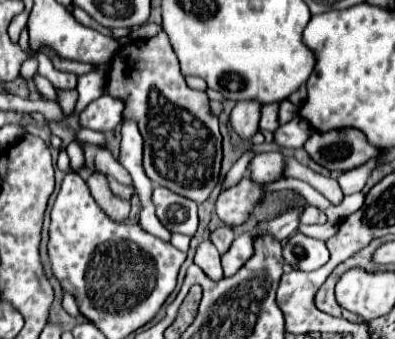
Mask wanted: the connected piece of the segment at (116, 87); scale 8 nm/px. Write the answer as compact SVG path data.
M159 32L155 38L123 46L111 60L107 88L111 96L123 100L123 120L135 118L139 124L145 146L143 168L151 182L203 204L219 184L221 132L217 118L209 114L207 94L185 84L167 34Z

